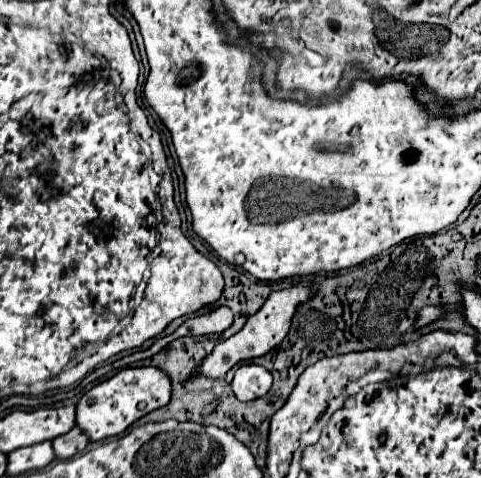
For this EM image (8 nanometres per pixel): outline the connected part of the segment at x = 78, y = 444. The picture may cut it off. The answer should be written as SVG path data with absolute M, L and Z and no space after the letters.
M79 427L71 429L71 433L65 433L63 437L57 437L53 441L53 449L59 459L71 459L77 453L81 453L87 445L89 445L89 437Z

